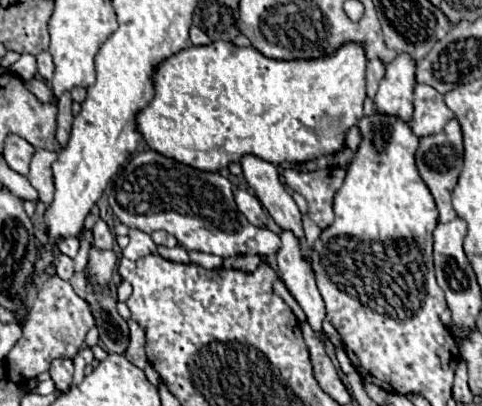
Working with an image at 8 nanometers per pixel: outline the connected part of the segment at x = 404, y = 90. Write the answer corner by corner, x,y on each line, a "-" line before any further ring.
399,53
385,71
385,77
375,95
375,107
381,113
397,115
409,121
413,115
413,89
415,89
417,61
407,53

